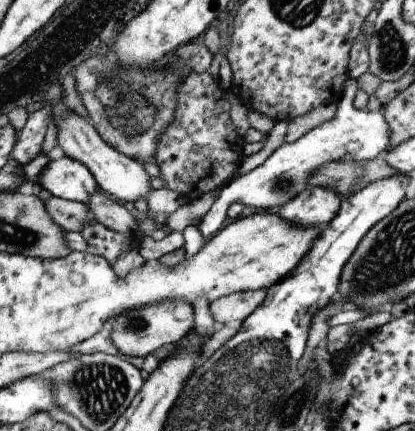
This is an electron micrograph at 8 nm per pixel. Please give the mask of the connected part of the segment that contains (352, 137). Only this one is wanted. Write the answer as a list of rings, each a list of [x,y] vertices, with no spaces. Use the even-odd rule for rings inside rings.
[[[346,78],[332,119],[311,129],[294,143],[282,144],[262,164],[244,175],[236,175],[228,184],[220,187],[219,194],[208,211],[194,225],[201,236],[207,240],[220,230],[226,219],[226,210],[232,203],[242,203],[246,207],[268,211],[274,205],[280,207],[285,201],[297,196],[297,193],[310,188],[307,179],[320,164],[332,160],[358,163],[379,157],[389,145],[389,127],[380,111],[359,111],[352,106],[356,90],[355,80]]]

